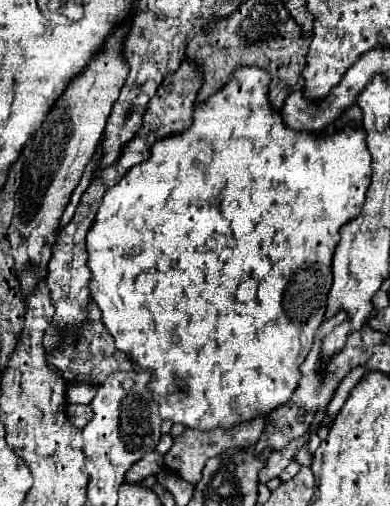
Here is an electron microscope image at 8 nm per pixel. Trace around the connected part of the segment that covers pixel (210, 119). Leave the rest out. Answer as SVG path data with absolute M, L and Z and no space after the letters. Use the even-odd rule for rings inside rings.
M240 65L230 81L212 97L194 107L192 127L180 135L164 137L150 147L150 157L126 171L122 181L108 189L100 211L88 231L88 267L90 267L90 299L102 309L102 323L116 339L116 347L124 351L137 369L150 371L150 389L158 391L162 417L192 429L230 429L242 421L266 415L280 403L286 403L300 381L300 363L312 349L314 333L326 313L326 299L332 287L332 255L338 245L338 231L344 223L360 215L364 195L372 175L372 157L366 147L364 127L348 123L332 135L316 135L312 131L294 131L284 125L280 111L268 99L270 75L256 65Z

